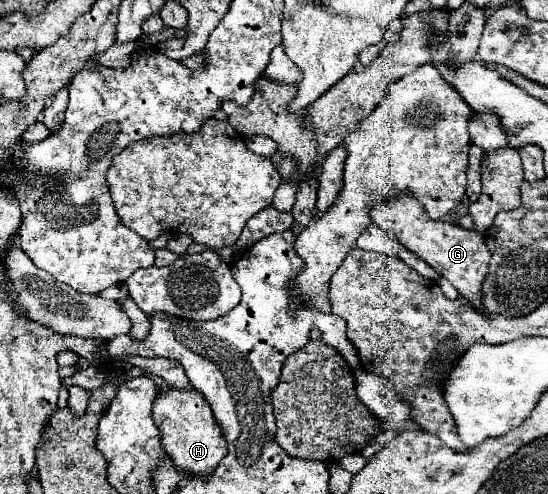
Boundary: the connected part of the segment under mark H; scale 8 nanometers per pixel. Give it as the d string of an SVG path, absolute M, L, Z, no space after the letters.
M172 388L168 392L160 392L154 400L154 422L162 430L162 444L166 452L172 456L172 462L178 470L186 472L194 478L208 478L218 462L226 456L226 440L218 420L214 418L210 404L196 390L178 390Z

